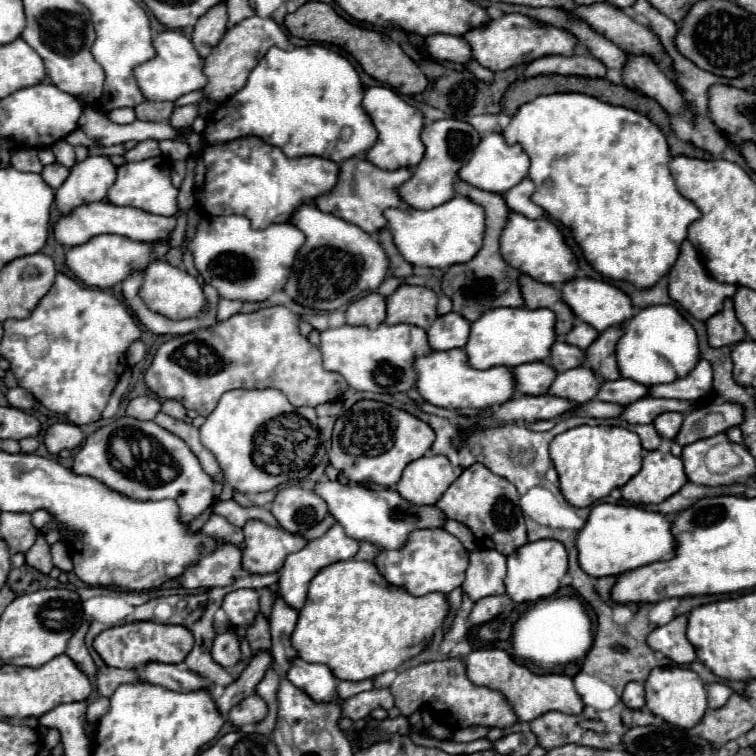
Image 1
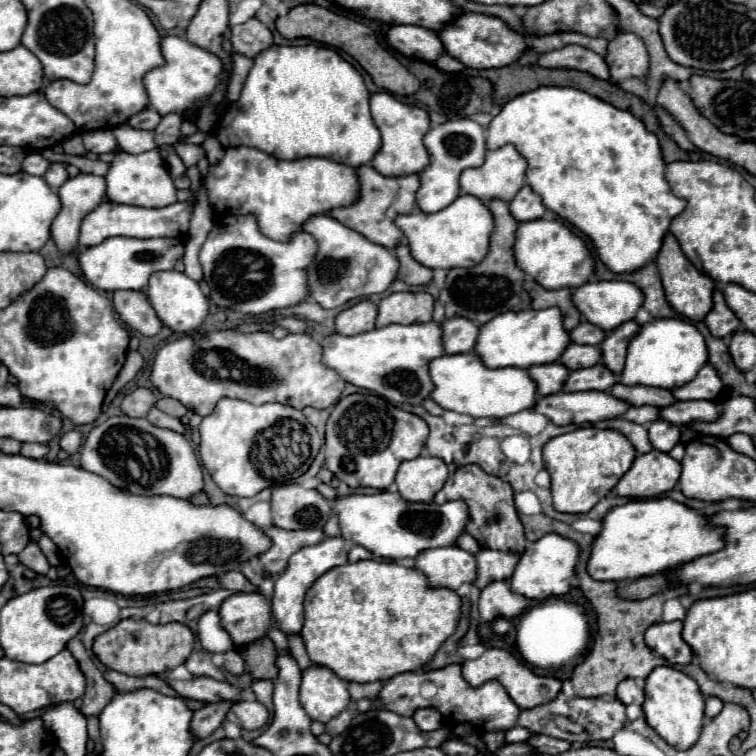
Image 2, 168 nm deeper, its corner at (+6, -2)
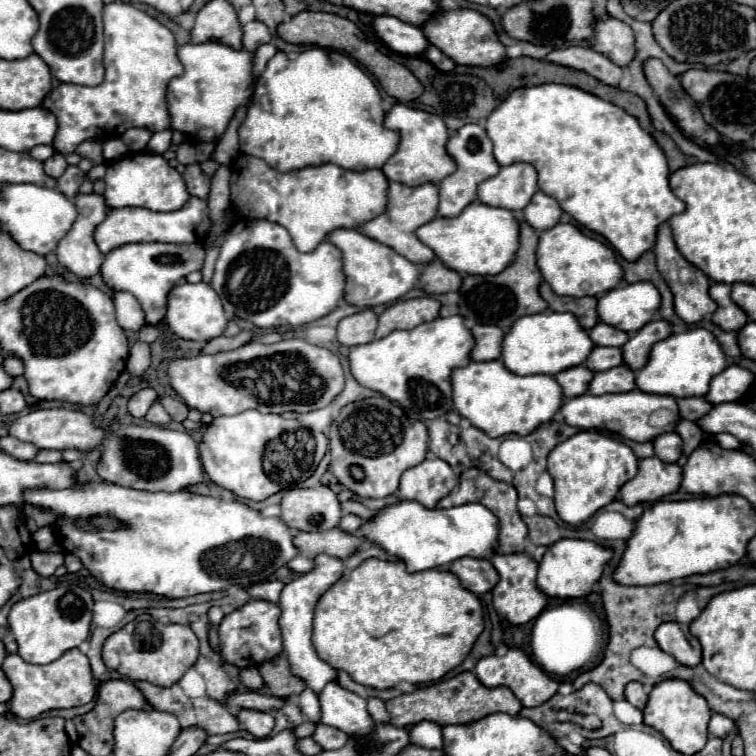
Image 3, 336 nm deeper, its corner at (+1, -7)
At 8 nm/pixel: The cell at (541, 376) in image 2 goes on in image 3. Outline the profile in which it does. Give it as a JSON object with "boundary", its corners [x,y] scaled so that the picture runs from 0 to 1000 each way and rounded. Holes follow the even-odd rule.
{"boundary":[[[753,485],[734,496],[734,504],[745,515],[745,525],[763,525],[776,517],[776,507],[784,501],[784,491],[776,491],[776,485]]]}

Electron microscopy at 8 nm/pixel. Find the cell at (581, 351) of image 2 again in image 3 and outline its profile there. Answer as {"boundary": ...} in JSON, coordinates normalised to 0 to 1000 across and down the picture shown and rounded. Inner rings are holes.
{"boundary":[[[784,459],[784,464],[774,475],[774,485],[782,488],[784,493],[803,491],[803,488],[816,485],[821,480],[824,480],[824,472],[821,472],[819,459]]]}

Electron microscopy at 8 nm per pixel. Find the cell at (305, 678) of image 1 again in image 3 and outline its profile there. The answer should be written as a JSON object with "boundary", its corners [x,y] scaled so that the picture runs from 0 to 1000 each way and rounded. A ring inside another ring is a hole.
{"boundary":[[[438,901],[422,917],[425,956],[446,962],[459,972],[480,972],[493,962],[493,951],[485,943],[485,925],[454,911],[446,901]]]}

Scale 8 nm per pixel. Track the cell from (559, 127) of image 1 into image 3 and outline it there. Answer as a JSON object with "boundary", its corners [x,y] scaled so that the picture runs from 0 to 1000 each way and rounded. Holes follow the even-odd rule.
{"boundary":[[[726,110],[681,118],[644,155],[642,171],[652,187],[652,202],[660,218],[668,216],[668,208],[671,216],[702,216],[713,231],[713,250],[729,258],[763,295],[798,311],[829,345],[843,345],[851,335],[861,332],[872,298],[906,279],[906,269],[885,247],[882,210],[869,187],[848,171],[837,152],[763,115]]]}

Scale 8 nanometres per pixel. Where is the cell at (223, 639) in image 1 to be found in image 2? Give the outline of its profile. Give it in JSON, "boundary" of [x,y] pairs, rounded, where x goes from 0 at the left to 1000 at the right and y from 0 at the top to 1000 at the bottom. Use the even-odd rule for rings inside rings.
{"boundary":[[[304,860],[304,862],[299,862],[296,865],[296,870],[299,870],[299,876],[296,876],[296,884],[304,889],[304,892],[310,892],[310,894],[317,894],[320,889],[323,889],[323,870],[317,868],[317,862],[312,862],[312,860]]]}

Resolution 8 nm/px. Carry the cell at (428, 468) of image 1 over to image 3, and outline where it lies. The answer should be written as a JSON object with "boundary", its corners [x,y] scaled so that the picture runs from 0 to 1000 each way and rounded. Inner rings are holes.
{"boundary":[[[562,607],[560,612],[541,618],[530,628],[528,657],[538,663],[554,663],[562,671],[575,671],[604,642],[599,620],[586,607]]]}

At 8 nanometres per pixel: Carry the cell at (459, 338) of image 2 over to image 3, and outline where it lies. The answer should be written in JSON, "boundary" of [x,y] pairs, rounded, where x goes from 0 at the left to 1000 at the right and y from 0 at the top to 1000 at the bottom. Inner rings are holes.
{"boundary":[[[628,430],[623,433],[623,443],[628,448],[628,459],[623,462],[626,478],[652,478],[663,470],[663,448],[665,438],[655,430]]]}

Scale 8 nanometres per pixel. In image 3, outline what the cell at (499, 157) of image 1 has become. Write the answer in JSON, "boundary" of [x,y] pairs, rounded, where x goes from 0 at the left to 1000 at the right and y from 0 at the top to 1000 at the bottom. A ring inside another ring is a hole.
{"boundary":[[[676,216],[631,247],[636,269],[689,279],[710,253],[710,226],[700,216]]]}

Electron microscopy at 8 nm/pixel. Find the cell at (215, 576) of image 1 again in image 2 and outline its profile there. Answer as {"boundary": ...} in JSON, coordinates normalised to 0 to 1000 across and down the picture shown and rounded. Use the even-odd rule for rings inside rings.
{"boundary":[[[304,757],[291,762],[291,775],[310,783],[339,783],[339,775],[320,757]]]}

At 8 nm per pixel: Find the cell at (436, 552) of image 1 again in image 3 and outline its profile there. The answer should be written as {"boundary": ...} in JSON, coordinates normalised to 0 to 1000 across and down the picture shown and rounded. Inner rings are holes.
{"boundary":[[[610,737],[594,747],[597,758],[602,758],[615,779],[620,779],[628,787],[639,787],[655,776],[660,769],[660,761],[655,750],[644,739],[628,739],[628,737]]]}

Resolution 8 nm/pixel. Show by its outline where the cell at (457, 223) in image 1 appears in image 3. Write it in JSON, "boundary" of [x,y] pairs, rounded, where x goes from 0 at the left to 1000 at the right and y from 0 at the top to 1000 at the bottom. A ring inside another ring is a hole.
{"boundary":[[[634,266],[620,269],[604,287],[575,287],[573,292],[557,298],[549,311],[589,353],[597,353],[610,364],[657,364],[679,345],[687,327],[687,298],[681,282],[673,276],[644,274]]]}

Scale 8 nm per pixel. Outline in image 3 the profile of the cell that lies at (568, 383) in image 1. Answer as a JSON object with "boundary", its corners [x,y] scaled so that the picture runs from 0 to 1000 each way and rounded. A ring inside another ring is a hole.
{"boundary":[[[827,483],[787,493],[784,504],[779,507],[782,522],[827,520],[827,517],[835,517],[835,515],[840,515],[840,493]]]}

